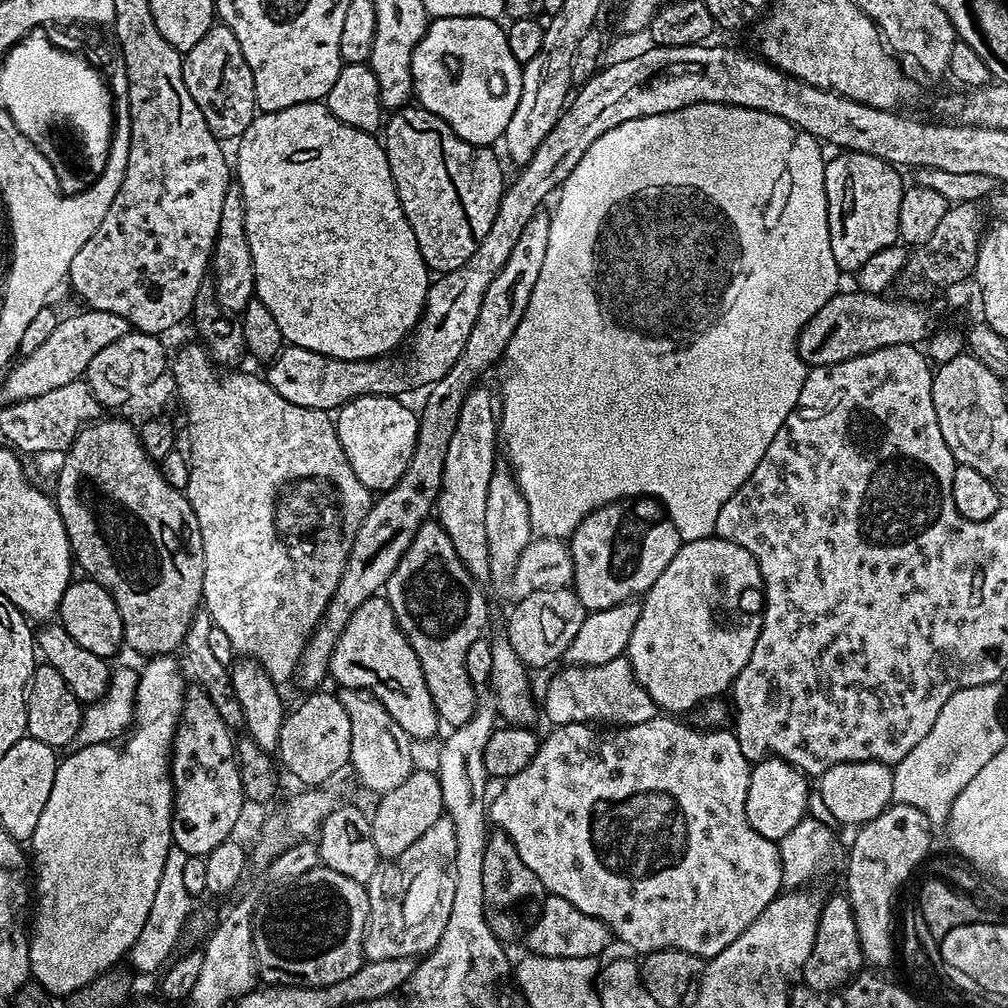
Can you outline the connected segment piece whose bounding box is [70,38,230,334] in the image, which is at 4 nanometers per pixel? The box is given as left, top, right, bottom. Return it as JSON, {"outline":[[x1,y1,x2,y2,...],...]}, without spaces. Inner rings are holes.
{"outline":[[161,38,160,44,152,44,152,48,144,48,144,52,148,52,148,56,144,56,144,64,132,64,132,81,126,84,128,116,132,119,130,121,132,137,130,138,130,150,126,154,128,161,122,178,122,186,118,190,118,194,114,194,114,202,110,202,110,210,106,210,106,218,102,218,98,230,94,230,94,234,88,239,86,246,82,246,82,250,78,250,70,273,71,291,75,295,80,295,88,303,85,305,91,311,121,315,122,318,129,321,133,329,151,334,168,332,175,324,180,324,184,319,189,319,193,315,196,299,202,292,200,283,203,282,204,275,210,272,210,261,214,256,216,237,220,235,224,195,230,190,230,164,229,161,228,164,224,161,224,152,220,149,223,148,221,141,212,135,211,130,206,126,206,118,202,118,202,110,198,110,194,98,190,98,190,90,186,90,181,53,177,52,174,46,164,48,164,43,166,43,166,38],[192,147,196,147,197,156,188,156,192,152]]}

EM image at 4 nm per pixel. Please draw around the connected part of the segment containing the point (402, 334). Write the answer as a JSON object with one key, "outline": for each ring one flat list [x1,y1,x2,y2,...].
{"outline":[[311,100,305,104,294,104,292,106,286,106,285,108,277,108,275,110,264,110,259,114,253,116,252,120,248,124,248,127,244,129,244,132,238,137,238,143,240,145,236,148,236,164,234,160,234,180,238,185,238,191,240,197,244,199,244,237,248,243,250,250,250,258,252,259,252,278,254,281,254,296,265,304,266,309,270,310,274,318,277,320,278,326,281,328,281,334,283,339,287,341,289,345,296,345,298,347,305,348,306,350,316,351,320,355,332,356,334,359,340,360,373,360,377,358,384,358,387,352,392,352,400,343,409,339,410,333,416,328,420,321,421,313,425,308,425,300,428,296,428,289,430,287,430,269,426,261,422,258,420,253,420,247,418,242,414,238,414,230,410,230,410,222,406,218,406,214,402,210,400,205,400,199,396,193,396,183,392,177,392,171,388,165,390,156,386,151,385,145,376,141,377,137,370,132,363,132,358,130,354,126,346,126,338,118,334,118,334,114,330,114,327,103,317,102]]}

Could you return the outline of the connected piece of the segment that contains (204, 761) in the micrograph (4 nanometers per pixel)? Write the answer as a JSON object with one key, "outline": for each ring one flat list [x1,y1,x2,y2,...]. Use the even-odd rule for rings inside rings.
{"outline":[[207,694,188,696,170,749,172,776,170,784,176,788,176,813,171,813,170,831,174,844,189,856,206,857,225,843,215,823,219,819,217,805,227,789,231,789,240,772,236,769,236,748,232,745,233,731,217,714]]}

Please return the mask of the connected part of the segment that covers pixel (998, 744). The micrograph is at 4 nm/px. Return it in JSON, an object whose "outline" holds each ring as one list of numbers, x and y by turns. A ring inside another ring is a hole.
{"outline":[[979,684,958,690,942,706,942,714,913,755,892,768,893,801,914,806,929,821,943,821,956,795,1005,747,1000,725,1000,692,996,684]]}

